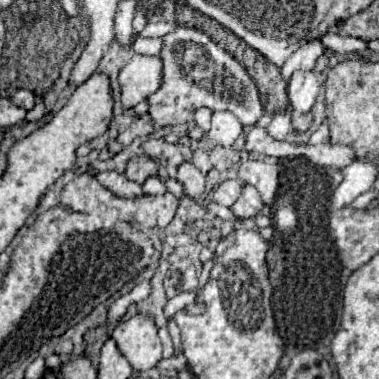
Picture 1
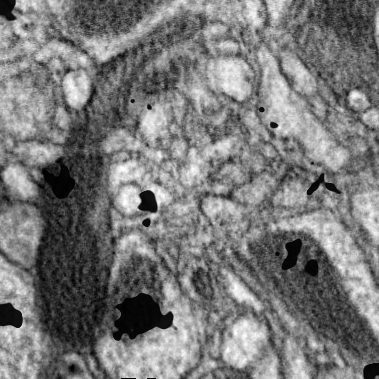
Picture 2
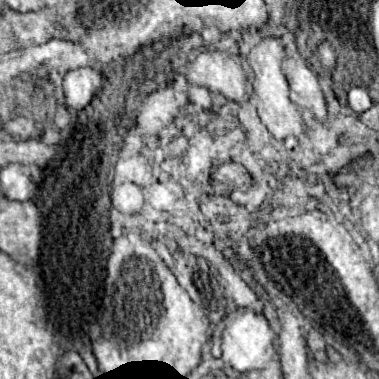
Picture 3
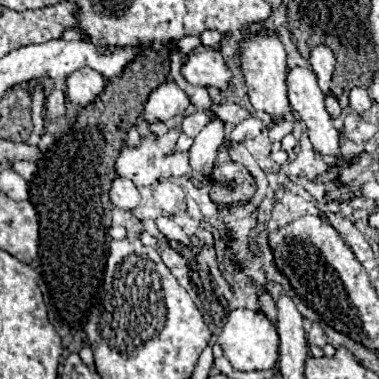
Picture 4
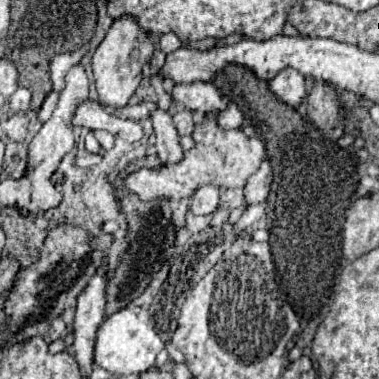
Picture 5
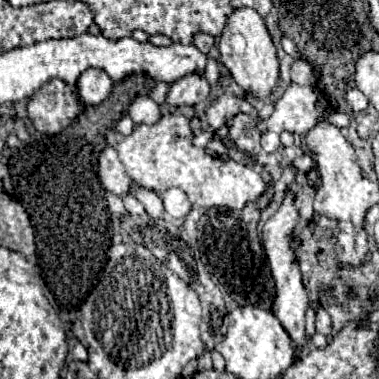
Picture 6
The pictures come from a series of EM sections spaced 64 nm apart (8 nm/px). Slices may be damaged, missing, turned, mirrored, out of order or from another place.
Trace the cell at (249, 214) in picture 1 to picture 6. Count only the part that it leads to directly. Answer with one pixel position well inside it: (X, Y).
(114, 176)

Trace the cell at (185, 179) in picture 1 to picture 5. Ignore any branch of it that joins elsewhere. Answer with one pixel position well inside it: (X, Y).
(167, 139)

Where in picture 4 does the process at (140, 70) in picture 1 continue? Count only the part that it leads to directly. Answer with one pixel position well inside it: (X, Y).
(205, 69)

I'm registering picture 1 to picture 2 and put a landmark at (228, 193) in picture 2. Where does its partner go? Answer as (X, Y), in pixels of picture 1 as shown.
(150, 193)

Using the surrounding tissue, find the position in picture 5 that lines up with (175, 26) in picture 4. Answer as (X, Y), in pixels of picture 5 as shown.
(203, 26)

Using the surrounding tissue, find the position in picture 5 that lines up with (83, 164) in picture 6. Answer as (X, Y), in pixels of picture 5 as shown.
(295, 164)

